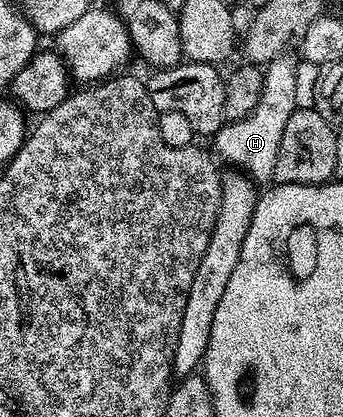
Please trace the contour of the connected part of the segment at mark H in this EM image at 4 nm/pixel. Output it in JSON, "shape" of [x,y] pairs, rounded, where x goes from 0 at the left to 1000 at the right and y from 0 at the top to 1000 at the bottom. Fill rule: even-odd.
{"shape":[[[819,134],[767,161],[770,209],[741,269],[691,293],[656,290],[638,317],[624,324],[627,367],[668,388],[668,400],[708,412],[749,441],[781,441],[796,434],[799,393],[808,391],[810,350],[822,338],[834,288],[863,264],[860,223],[869,182],[863,180],[866,141],[851,134]]]}

